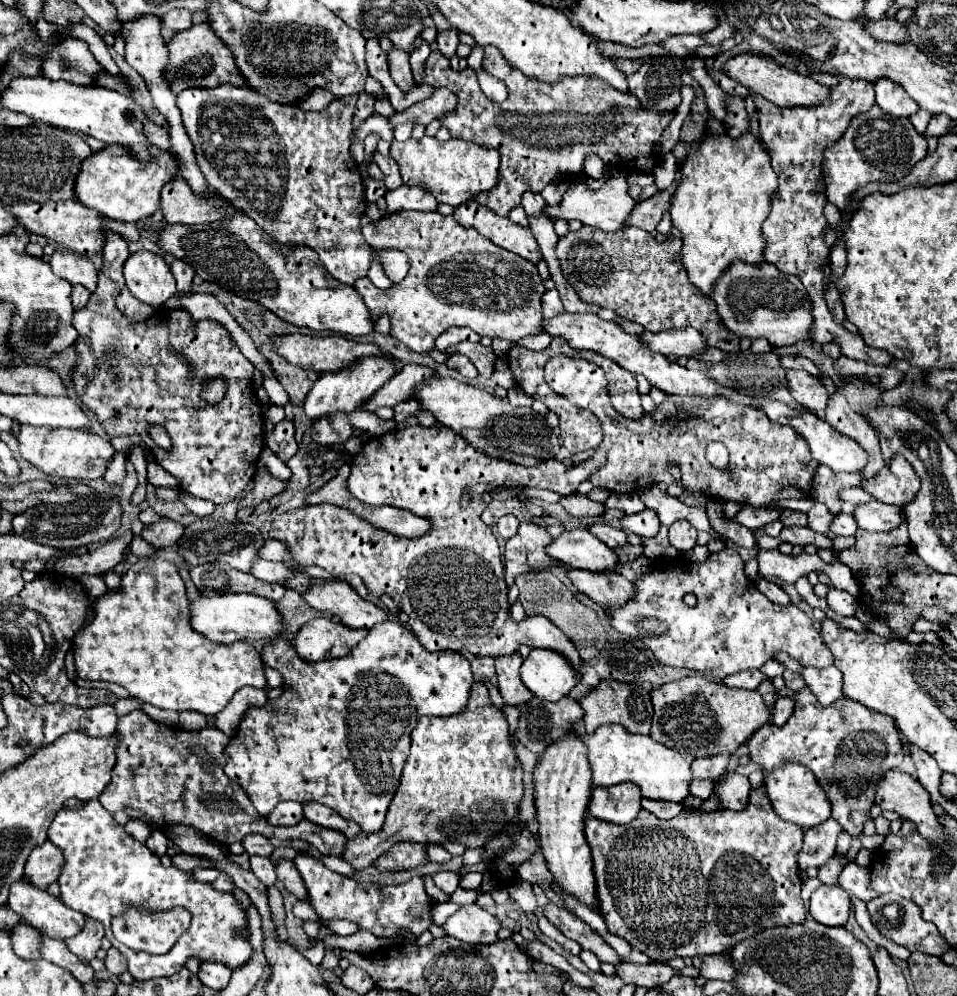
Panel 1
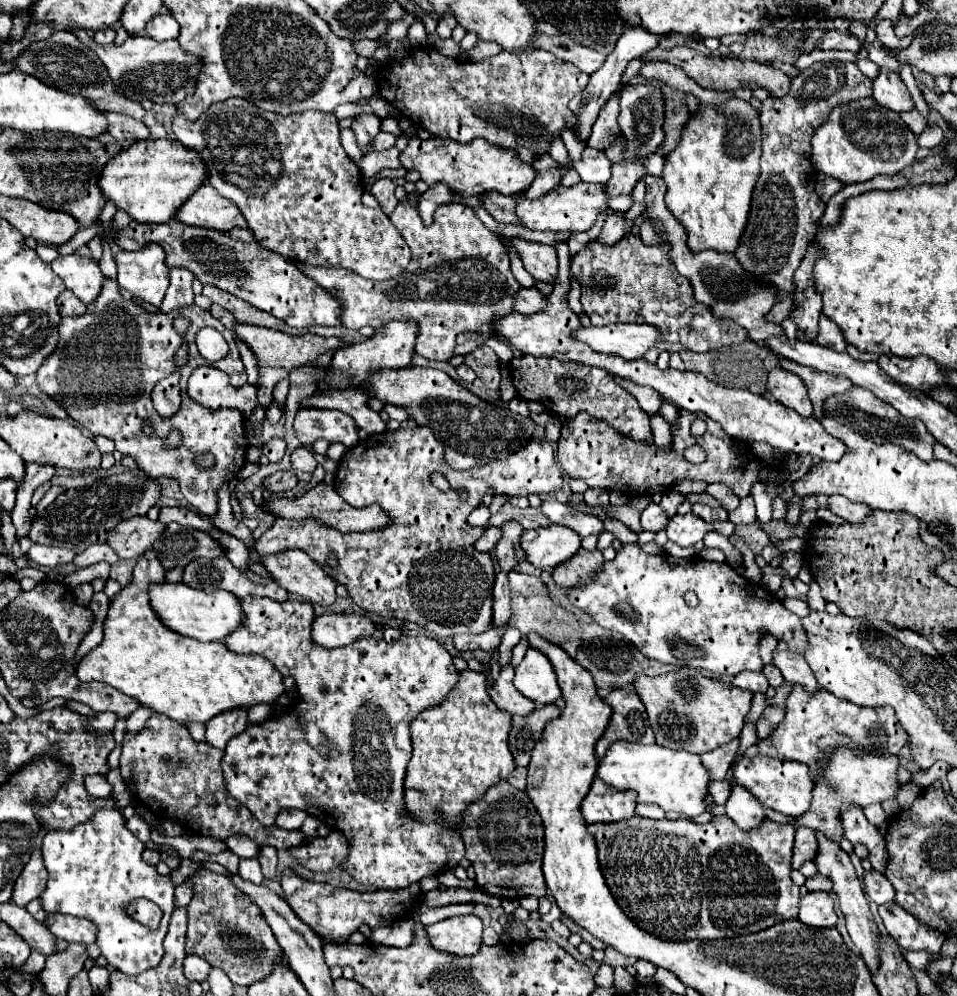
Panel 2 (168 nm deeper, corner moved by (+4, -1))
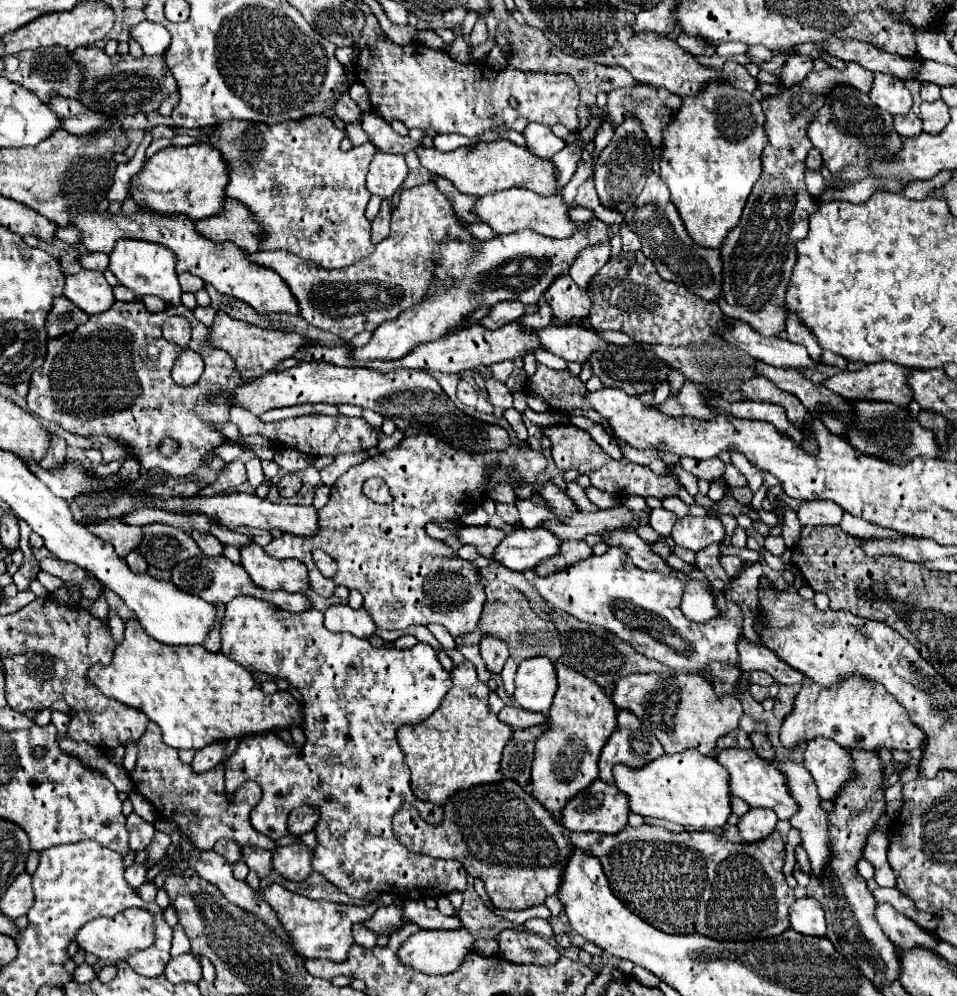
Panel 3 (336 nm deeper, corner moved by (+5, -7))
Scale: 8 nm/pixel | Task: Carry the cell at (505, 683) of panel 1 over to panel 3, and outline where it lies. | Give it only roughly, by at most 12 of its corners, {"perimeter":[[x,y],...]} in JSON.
{"perimeter":[[504,707],[498,719],[514,729],[546,723],[542,713]]}

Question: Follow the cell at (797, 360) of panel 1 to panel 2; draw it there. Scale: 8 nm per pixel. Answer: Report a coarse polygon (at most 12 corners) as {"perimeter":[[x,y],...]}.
{"perimeter":[[779,361],[779,367],[803,379],[813,401],[821,409],[825,399],[853,387],[845,377],[817,373]]}

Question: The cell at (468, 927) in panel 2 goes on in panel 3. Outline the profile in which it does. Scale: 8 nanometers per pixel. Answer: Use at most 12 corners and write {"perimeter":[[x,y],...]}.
{"perimeter":[[422,929],[398,959],[426,975],[448,975],[472,951],[474,937]]}

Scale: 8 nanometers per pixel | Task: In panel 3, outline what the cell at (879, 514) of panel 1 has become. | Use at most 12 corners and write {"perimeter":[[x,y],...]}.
{"perimeter":[[806,501],[800,525],[838,525],[844,509],[832,501]]}

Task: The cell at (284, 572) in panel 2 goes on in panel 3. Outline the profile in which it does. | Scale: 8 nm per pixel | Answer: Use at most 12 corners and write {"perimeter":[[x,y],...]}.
{"perimeter":[[256,543],[240,547],[256,587],[302,593],[308,571],[298,559],[274,559]]}

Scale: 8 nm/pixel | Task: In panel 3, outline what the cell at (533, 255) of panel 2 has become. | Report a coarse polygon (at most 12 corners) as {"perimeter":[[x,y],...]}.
{"perimeter":[[568,275],[544,293],[552,315],[564,323],[586,319],[592,307],[588,293]]}

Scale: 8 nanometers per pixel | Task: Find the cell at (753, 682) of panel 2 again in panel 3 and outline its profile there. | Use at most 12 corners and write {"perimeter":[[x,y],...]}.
{"perimeter":[[750,685],[750,695],[756,701],[776,697],[778,685]]}

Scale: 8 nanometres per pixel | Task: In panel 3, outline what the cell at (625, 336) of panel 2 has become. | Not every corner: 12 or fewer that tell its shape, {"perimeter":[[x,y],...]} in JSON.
{"perimeter":[[582,325],[534,331],[542,349],[584,363],[606,347]]}

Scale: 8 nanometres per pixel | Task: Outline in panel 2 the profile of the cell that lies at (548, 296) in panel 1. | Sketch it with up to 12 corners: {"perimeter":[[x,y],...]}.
{"perimeter":[[521,289],[515,297],[517,313],[545,309],[547,295]]}

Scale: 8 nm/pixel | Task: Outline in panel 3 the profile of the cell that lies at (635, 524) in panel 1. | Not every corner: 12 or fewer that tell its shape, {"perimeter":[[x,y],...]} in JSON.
{"perimeter":[[652,509],[650,527],[668,537],[678,517],[672,511]]}

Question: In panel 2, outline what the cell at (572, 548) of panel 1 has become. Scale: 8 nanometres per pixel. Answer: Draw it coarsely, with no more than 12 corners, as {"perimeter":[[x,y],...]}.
{"perimeter":[[565,525],[525,531],[521,547],[539,569],[577,555],[581,535]]}

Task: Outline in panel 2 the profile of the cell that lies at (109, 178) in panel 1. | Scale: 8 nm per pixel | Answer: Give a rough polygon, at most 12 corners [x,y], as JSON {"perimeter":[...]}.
{"perimeter":[[171,139],[135,141],[101,169],[107,201],[167,223],[207,179]]}

